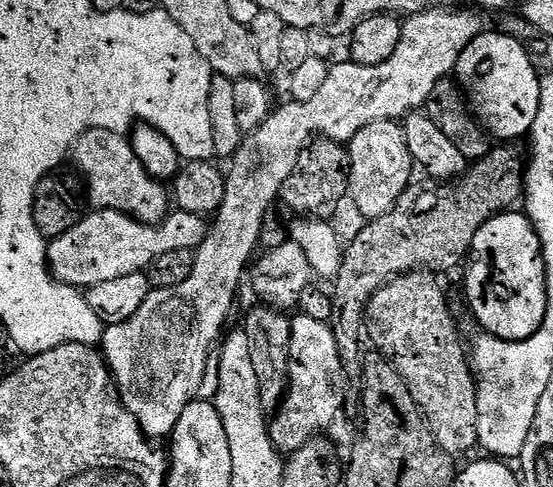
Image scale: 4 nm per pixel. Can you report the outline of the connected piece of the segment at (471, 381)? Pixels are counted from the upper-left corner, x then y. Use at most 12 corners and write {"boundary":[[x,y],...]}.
{"boundary":[[436,274],[396,275],[365,307],[452,459],[479,444],[479,390]]}

